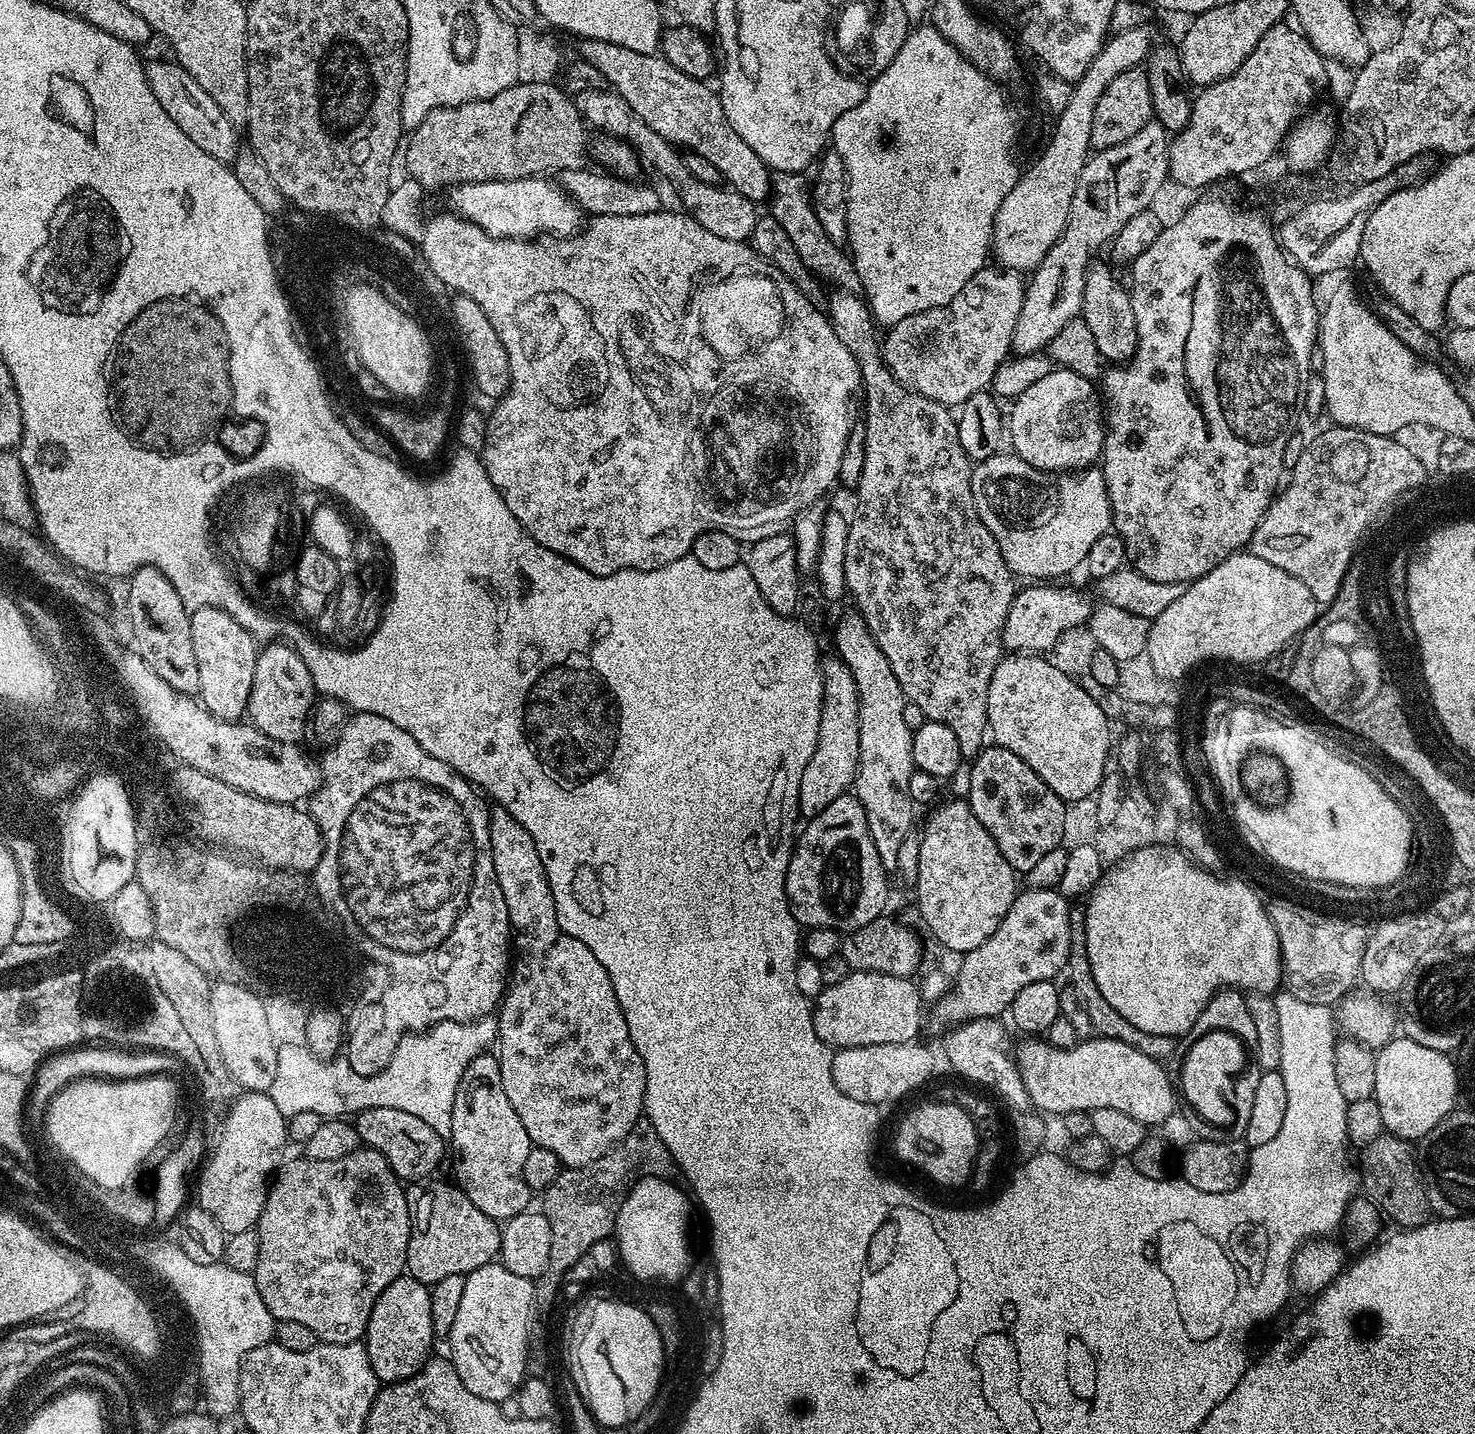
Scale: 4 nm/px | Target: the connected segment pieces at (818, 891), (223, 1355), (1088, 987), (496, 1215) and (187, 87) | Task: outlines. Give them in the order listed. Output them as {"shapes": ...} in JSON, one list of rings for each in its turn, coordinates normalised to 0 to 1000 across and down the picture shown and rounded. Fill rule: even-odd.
{"shapes":[[[[573,554],[565,556],[560,565],[550,570],[544,575],[541,585],[539,586],[536,598],[536,604],[533,607],[533,623],[534,630],[540,644],[546,648],[566,647],[577,649],[582,646],[587,646],[587,643],[593,643],[593,640],[600,638],[602,630],[602,611],[598,598],[595,598],[595,592],[593,590],[593,584],[590,584],[590,576],[587,573],[587,565],[584,565],[584,559],[579,554]]],[[[127,876],[127,893],[121,891],[117,893],[117,895],[119,895],[119,898],[122,898],[122,904],[127,907],[134,941],[136,939],[134,956],[138,960],[139,964],[137,967],[138,981],[146,989],[159,985],[163,978],[163,951],[165,946],[169,941],[182,937],[186,932],[186,921],[183,914],[180,914],[180,908],[178,908],[178,902],[175,902],[173,889],[171,887],[159,886],[154,880],[138,881],[132,880],[132,877]]],[[[729,629],[725,632],[724,637],[725,637],[725,662],[724,663],[723,679],[725,681],[725,687],[731,693],[734,702],[736,704],[736,707],[738,708],[741,720],[743,722],[753,724],[754,726],[759,726],[768,729],[769,732],[774,733],[778,737],[787,741],[791,740],[791,738],[793,737],[797,731],[797,725],[792,722],[782,722],[776,718],[772,718],[772,715],[767,715],[747,695],[746,691],[744,690],[744,685],[742,685],[741,679],[739,676],[738,667],[736,665],[736,632],[734,630]]],[[[336,736],[322,736],[316,743],[308,763],[305,780],[305,809],[309,817],[308,825],[332,850],[341,852],[359,842],[362,832],[355,824],[354,813],[361,796],[354,785],[354,780],[348,777],[343,760],[340,760],[339,741]]],[[[106,42],[100,45],[100,56],[102,63],[104,63],[104,68],[110,71],[110,77],[113,77],[113,79],[121,85],[121,91],[123,91],[123,93],[126,93],[126,96],[129,96],[134,105],[140,105],[142,110],[157,115],[164,105],[163,93],[156,85],[156,82],[148,77],[148,71],[145,71],[145,68],[142,68],[142,66],[137,63],[132,54],[129,54],[127,50],[123,45],[114,42]]]]}

